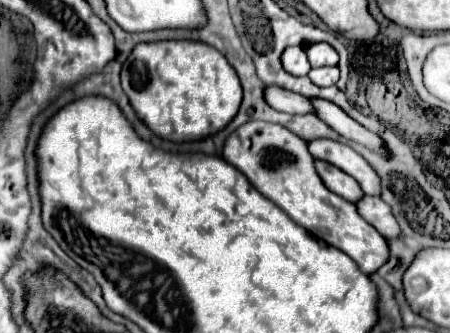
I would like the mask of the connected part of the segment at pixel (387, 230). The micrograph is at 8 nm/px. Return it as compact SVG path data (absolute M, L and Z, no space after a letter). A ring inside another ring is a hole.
M366 196L356 204L358 212L362 214L362 218L372 224L384 238L398 238L398 234L402 230L398 230L398 222L394 218L394 214L390 214L390 206L386 206L386 202L382 202L382 198L376 196Z

